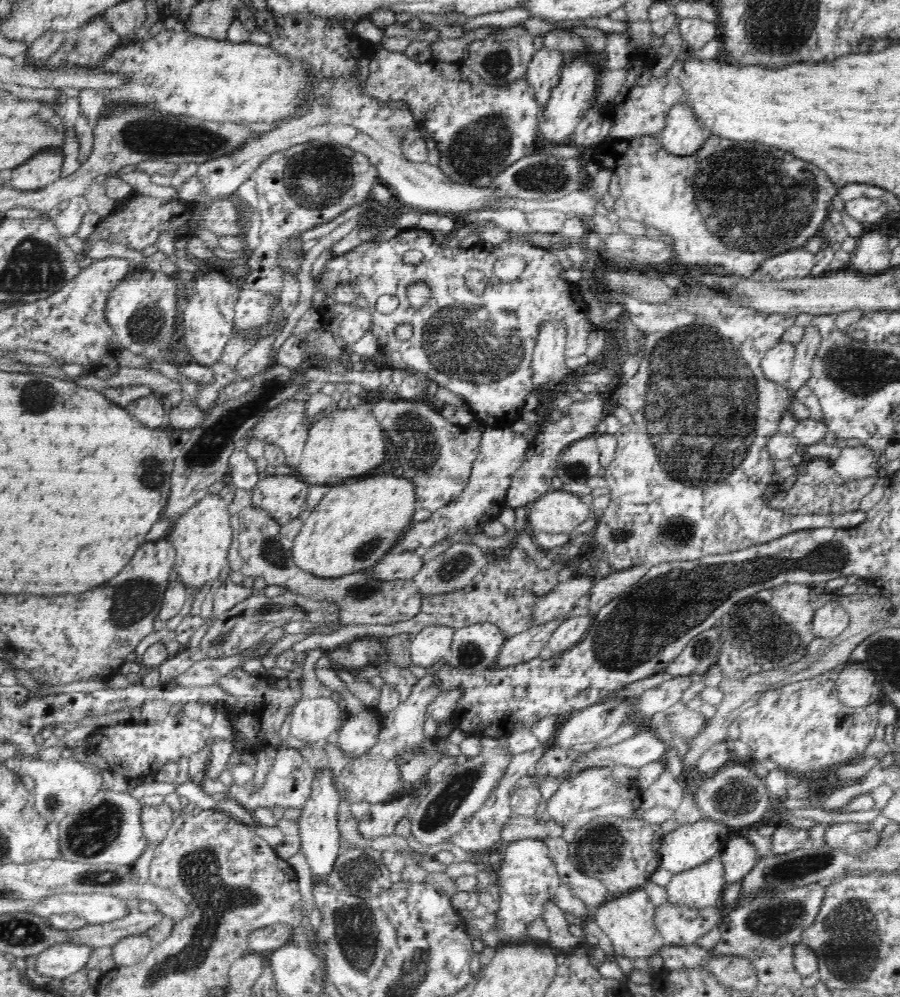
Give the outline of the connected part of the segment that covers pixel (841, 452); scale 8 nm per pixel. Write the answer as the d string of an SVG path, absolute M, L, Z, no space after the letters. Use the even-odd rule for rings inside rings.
M840 444L838 450L832 455L832 465L836 472L843 480L849 482L851 479L864 479L876 475L880 463L872 449L864 444L859 447Z

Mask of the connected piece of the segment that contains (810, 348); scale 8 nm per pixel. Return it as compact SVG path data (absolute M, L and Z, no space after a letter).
M808 324L804 328L804 336L802 340L795 345L795 355L790 378L786 382L786 387L795 393L802 386L806 385L806 380L812 374L812 356L816 356L816 352L820 346L821 334L817 328Z

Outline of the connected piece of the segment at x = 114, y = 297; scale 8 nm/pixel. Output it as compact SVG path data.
M146 268L130 272L117 284L106 303L105 317L124 351L132 351L138 360L153 360L169 366L176 306L180 302L181 286L177 278Z

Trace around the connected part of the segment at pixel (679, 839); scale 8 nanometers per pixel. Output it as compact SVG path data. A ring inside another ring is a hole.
M702 817L694 823L670 825L661 844L661 863L659 866L669 870L674 875L691 868L696 868L713 857L717 857L725 844L732 837L732 827L723 822Z

